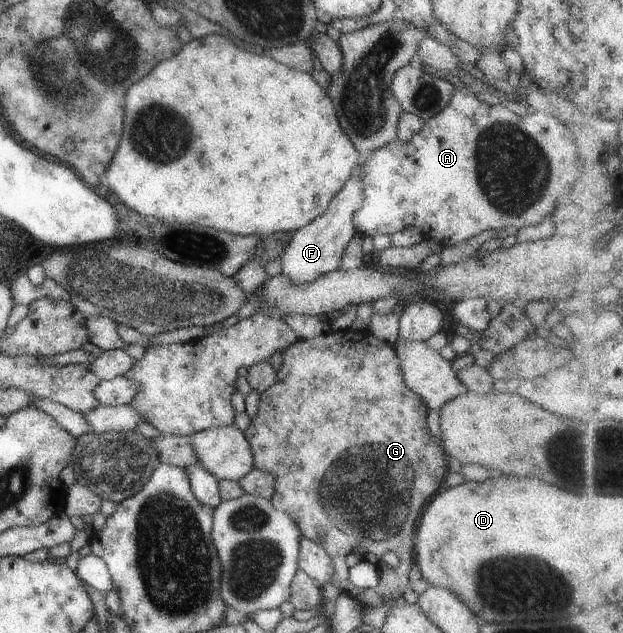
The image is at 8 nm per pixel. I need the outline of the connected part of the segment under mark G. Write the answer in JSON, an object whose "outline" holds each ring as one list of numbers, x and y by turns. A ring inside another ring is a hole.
{"outline":[[349,328,340,331,328,331,325,334,313,336,313,338,296,340,289,345,283,352,281,366,276,372,276,379,265,392,260,394,259,406,257,412,250,420,249,425,243,430,243,436,249,444,251,456,253,456,253,468,268,472,275,479,273,494,271,494,270,503,275,510,287,514,291,518,302,536,319,544,325,551,325,554,331,559,333,574,331,574,330,583,336,588,353,598,360,606,377,606,393,602,399,596,405,596,408,589,408,573,411,570,411,564,414,561,415,553,415,528,418,518,421,516,424,507,431,499,433,494,437,493,442,487,444,477,447,474,447,456,441,452,441,446,437,446,437,440,429,432,425,422,428,408,423,402,421,396,409,390,403,382,399,358,395,354,395,349,391,343,375,338,367,328,354,331],[353,551,361,551,365,557,370,557,378,561,381,578,377,584,370,589,360,589,353,586,348,579,348,567,345,565,344,558],[387,552,393,552,398,558,396,568,387,566,385,562,379,561,381,555]]}

